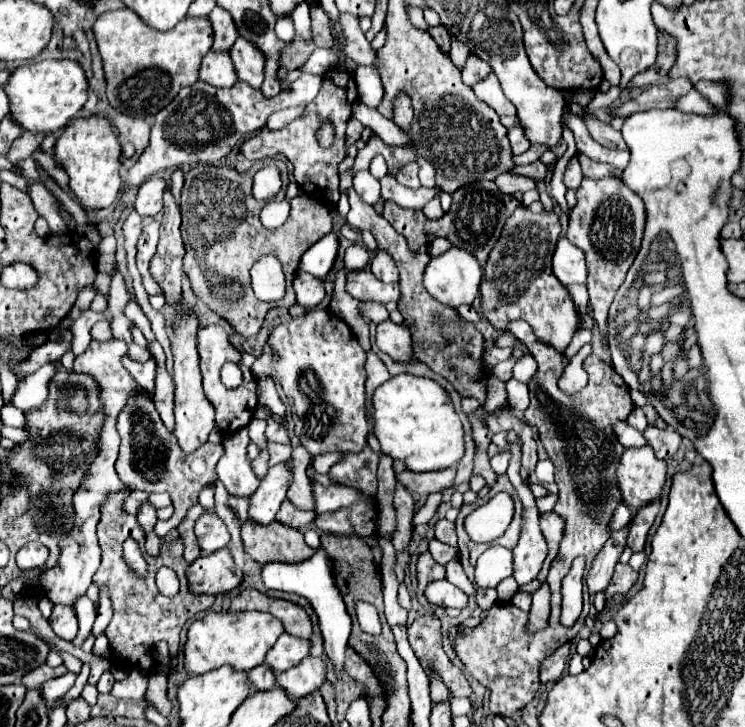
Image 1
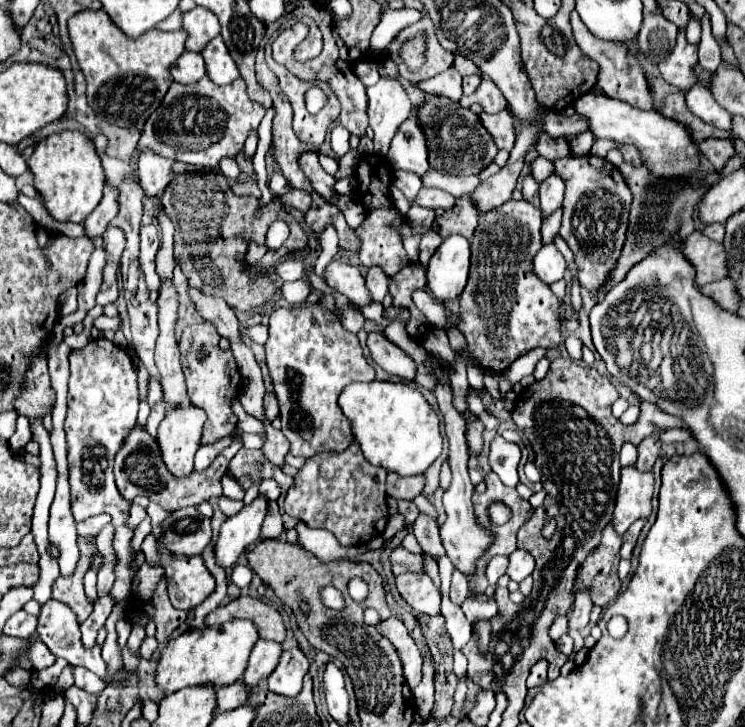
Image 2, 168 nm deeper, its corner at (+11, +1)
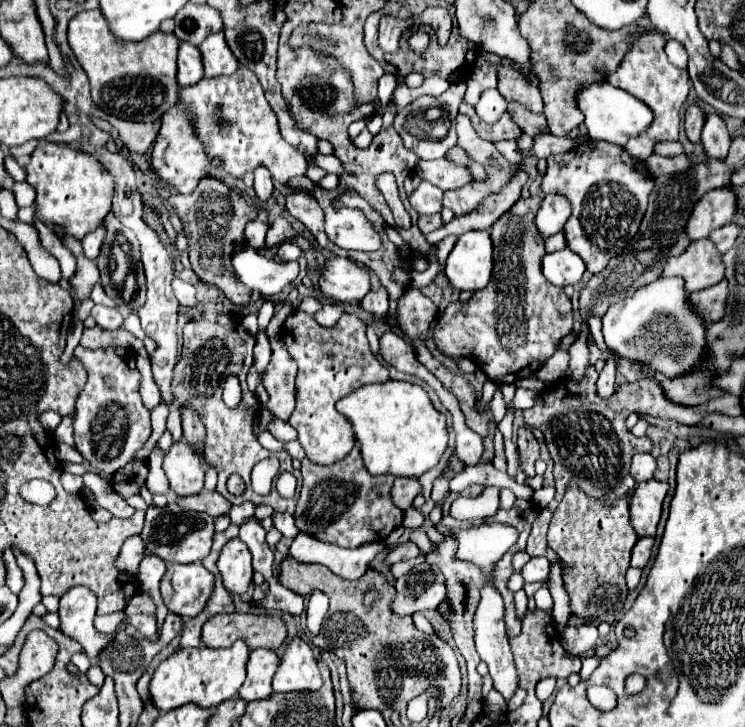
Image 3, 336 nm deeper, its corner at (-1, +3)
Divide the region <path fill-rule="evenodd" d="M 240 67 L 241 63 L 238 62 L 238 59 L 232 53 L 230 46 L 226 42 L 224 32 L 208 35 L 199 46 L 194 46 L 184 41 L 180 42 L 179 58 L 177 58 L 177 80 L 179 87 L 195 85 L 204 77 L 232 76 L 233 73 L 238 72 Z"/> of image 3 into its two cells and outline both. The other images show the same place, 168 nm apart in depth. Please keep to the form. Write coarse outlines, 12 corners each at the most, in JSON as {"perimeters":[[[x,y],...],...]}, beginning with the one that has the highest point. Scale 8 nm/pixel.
{"perimeters":[[[224,32],[199,49],[205,77],[232,76],[241,67]],[[181,41],[177,58],[178,86],[204,77],[199,46]]]}

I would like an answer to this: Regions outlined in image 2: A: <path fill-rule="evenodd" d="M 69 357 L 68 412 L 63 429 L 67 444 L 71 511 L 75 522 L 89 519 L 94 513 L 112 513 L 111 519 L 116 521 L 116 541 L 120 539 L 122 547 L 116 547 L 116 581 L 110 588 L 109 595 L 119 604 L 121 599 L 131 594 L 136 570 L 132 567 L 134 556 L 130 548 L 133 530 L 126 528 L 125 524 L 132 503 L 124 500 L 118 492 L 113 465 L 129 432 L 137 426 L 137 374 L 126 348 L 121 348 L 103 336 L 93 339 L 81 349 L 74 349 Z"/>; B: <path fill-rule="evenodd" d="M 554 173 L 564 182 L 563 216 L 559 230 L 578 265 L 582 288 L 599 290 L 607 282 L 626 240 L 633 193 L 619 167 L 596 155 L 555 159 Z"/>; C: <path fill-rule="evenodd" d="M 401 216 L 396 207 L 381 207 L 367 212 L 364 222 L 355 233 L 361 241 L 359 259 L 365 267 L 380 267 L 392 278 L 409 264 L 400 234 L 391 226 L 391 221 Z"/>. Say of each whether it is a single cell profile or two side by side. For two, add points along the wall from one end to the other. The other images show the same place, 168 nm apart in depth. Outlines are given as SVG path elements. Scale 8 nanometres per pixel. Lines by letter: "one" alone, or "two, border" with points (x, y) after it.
A: one
B: one
C: one

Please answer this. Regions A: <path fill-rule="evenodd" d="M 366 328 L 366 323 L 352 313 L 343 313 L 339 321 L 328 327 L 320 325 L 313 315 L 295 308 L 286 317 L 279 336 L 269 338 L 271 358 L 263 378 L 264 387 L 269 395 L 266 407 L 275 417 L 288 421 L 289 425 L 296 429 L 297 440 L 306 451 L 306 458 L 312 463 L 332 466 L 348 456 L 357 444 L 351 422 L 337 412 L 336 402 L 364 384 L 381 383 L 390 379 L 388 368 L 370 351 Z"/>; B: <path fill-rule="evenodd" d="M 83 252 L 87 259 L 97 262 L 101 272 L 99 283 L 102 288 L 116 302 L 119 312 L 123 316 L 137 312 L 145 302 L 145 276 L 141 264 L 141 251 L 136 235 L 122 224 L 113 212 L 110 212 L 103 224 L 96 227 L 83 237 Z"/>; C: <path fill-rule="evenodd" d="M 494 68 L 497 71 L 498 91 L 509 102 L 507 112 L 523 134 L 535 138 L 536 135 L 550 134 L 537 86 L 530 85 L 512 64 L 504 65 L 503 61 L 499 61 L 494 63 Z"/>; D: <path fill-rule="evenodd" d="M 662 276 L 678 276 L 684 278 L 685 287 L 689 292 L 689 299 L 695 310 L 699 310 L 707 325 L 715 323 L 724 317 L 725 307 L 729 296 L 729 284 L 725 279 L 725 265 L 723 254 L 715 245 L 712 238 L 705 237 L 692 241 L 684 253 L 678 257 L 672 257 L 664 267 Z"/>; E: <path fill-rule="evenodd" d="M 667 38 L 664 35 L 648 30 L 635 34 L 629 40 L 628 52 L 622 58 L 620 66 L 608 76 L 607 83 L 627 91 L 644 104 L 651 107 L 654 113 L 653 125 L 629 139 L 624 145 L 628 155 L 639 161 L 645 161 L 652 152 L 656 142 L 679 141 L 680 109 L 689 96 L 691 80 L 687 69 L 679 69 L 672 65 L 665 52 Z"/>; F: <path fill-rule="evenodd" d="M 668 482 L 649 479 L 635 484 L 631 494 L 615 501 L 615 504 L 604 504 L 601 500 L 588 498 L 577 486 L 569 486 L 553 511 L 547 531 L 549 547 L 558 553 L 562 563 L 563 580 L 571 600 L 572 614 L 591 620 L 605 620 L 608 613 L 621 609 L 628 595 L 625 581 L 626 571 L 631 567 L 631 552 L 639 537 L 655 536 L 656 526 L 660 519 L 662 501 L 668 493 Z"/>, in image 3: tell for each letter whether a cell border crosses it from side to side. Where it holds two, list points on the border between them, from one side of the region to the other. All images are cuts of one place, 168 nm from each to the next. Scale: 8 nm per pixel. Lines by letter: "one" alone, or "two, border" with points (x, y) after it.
A: two, border (279, 335), (288, 355), (296, 364), (294, 408), (288, 420)
B: two, border (103, 223), (106, 232), (95, 260)
C: two, border (509, 102), (519, 102), (532, 112), (541, 113)
D: two, border (724, 279), (706, 287), (689, 293)
E: one
F: two, border (631, 494), (628, 498), (628, 518), (638, 538)

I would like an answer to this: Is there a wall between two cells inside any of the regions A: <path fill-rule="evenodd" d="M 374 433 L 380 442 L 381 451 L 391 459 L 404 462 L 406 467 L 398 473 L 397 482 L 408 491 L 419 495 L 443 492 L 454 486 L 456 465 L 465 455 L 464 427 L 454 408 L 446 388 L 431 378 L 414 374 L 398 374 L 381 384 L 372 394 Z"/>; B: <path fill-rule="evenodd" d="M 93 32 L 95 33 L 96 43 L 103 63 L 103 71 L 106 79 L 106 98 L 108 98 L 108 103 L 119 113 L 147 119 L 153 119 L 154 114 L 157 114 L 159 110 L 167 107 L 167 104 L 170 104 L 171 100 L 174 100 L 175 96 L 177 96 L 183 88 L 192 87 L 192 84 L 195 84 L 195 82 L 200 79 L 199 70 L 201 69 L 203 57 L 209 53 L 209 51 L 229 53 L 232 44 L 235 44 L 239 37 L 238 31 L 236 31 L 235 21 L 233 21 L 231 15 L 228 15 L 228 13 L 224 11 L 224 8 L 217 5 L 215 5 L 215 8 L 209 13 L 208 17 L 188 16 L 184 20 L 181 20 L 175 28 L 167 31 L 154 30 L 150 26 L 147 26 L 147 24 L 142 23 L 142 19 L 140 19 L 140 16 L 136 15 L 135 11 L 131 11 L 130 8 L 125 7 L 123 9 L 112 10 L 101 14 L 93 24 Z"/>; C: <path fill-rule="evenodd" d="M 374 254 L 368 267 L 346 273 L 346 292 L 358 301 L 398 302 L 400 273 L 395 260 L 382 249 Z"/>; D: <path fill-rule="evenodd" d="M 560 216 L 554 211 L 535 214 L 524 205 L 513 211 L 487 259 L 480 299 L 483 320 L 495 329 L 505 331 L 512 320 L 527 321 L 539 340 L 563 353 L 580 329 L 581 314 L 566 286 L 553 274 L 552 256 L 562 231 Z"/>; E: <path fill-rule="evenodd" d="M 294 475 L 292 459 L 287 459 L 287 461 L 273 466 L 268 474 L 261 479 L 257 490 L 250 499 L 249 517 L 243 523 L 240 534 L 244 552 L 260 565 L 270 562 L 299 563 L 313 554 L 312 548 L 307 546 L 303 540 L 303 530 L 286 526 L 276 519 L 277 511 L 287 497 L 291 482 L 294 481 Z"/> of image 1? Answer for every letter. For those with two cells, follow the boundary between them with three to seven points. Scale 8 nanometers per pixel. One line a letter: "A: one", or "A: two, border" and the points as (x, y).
A: two, border (455, 465), (430, 471), (406, 469)
B: two, border (207, 18), (210, 20), (213, 33), (211, 41), (212, 50)
C: two, border (369, 266), (370, 270), (383, 282), (399, 281)
D: one
E: two, border (248, 519), (263, 524), (275, 519)

